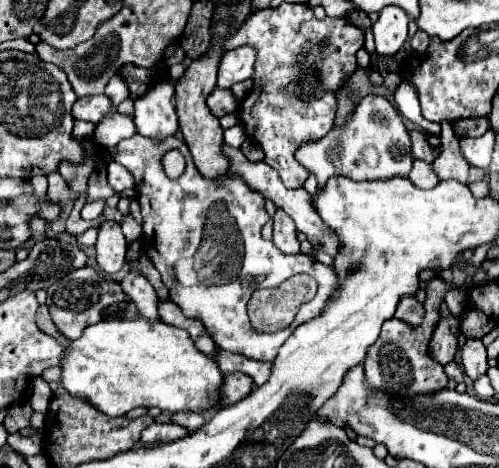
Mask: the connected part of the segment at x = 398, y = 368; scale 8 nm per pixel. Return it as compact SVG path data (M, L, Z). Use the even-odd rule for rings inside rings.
M435 275L425 291L427 291L427 299L425 299L425 319L423 325L419 325L419 329L411 329L411 325L407 325L405 321L399 321L395 317L391 317L391 321L383 323L379 341L375 341L375 345L371 345L371 349L367 351L365 357L365 373L367 373L367 381L369 385L383 389L383 391L395 391L401 397L409 397L415 393L431 393L431 391L439 391L443 387L447 387L449 377L443 371L443 365L439 365L435 359L429 357L429 341L431 341L431 333L435 329L435 325L439 323L439 305L445 299L445 293L449 289L455 289L455 283L441 279L439 275Z

